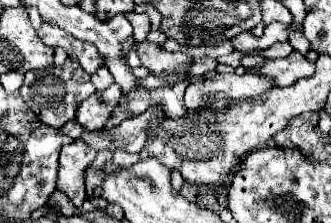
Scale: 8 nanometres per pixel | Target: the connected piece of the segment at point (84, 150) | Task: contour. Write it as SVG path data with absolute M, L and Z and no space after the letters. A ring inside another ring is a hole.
M75 139L65 145L59 155L59 179L56 188L63 191L75 207L85 201L85 169L95 161L97 151L89 147L83 139Z

